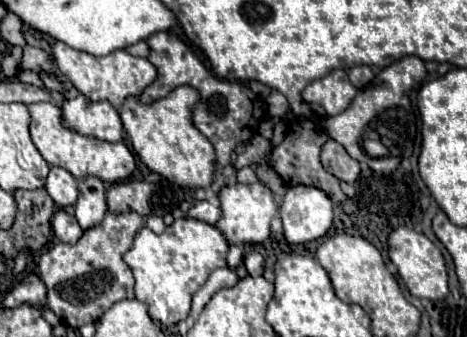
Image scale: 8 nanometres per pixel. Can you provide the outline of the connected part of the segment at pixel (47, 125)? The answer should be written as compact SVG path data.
M32 103L32 105L28 105L28 109L32 115L32 123L30 123L32 141L34 141L36 149L40 151L40 155L50 165L64 167L78 181L86 179L86 175L94 175L94 177L102 179L104 183L118 183L118 181L130 177L130 173L134 171L134 167L136 167L134 155L130 153L130 149L122 141L118 141L118 143L92 141L90 137L84 137L84 135L78 135L78 133L64 129L60 125L62 111L54 103Z

